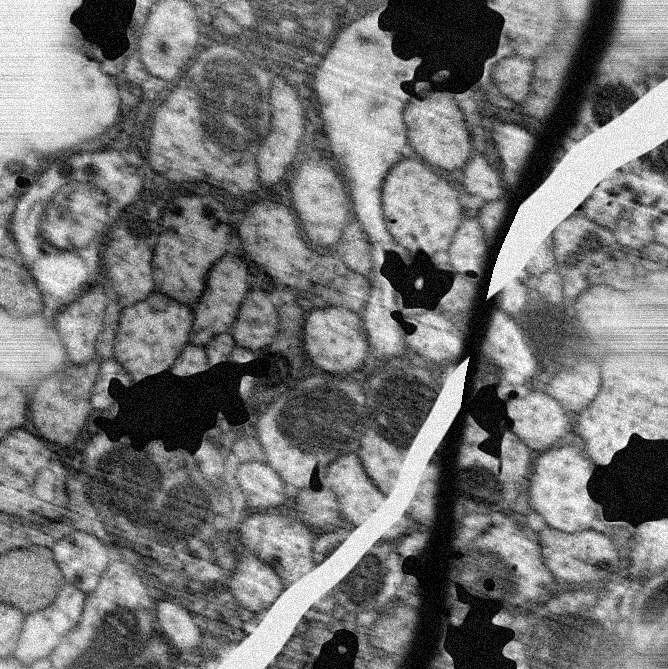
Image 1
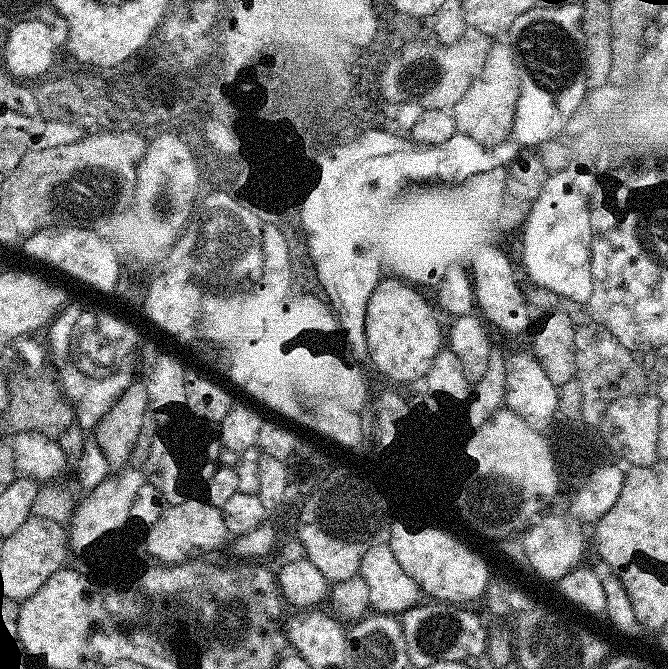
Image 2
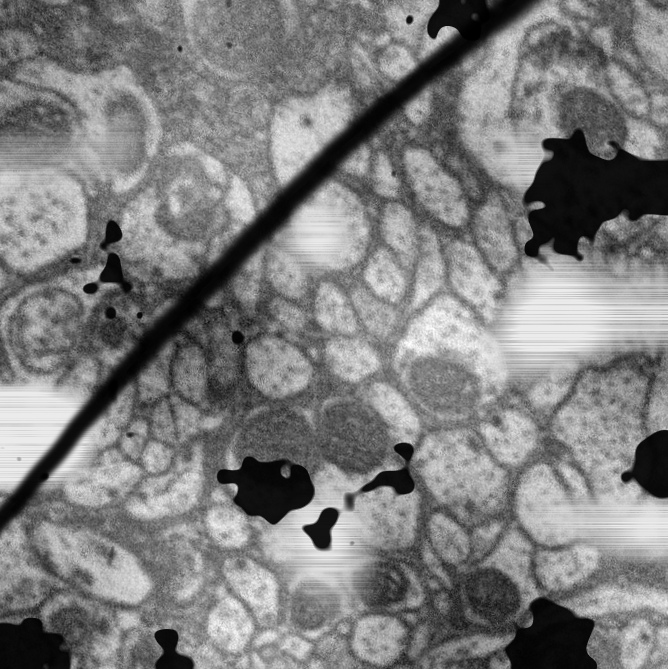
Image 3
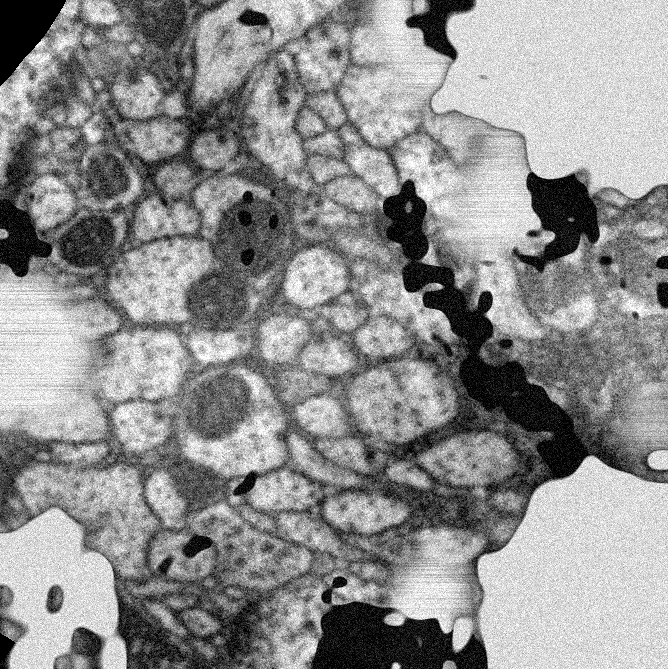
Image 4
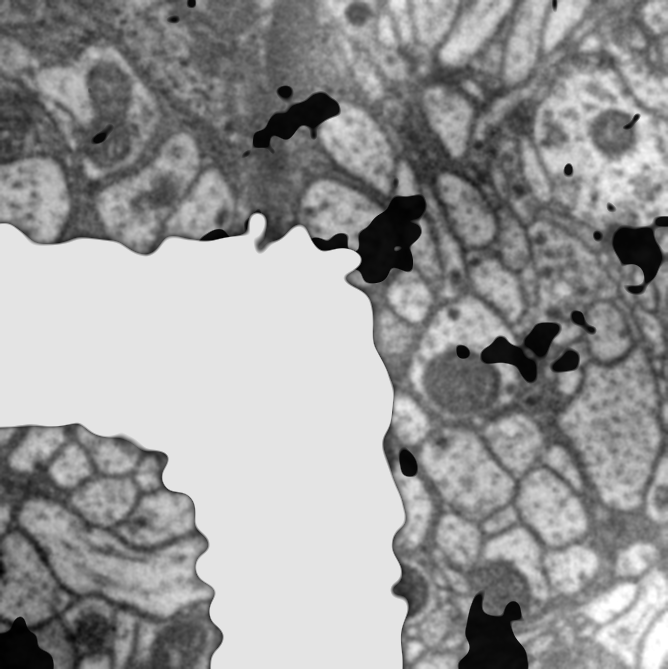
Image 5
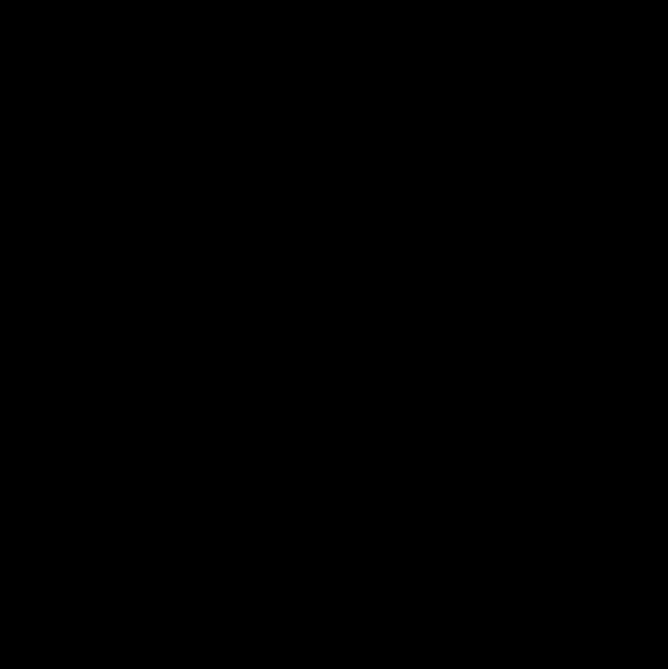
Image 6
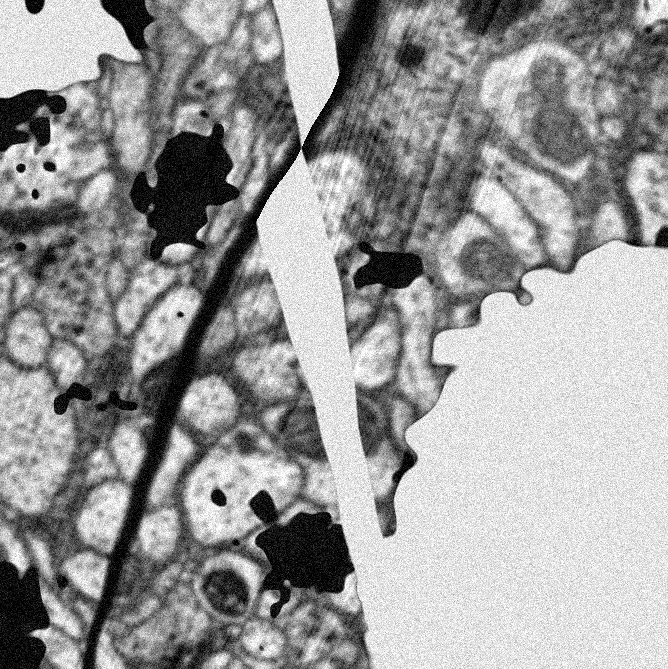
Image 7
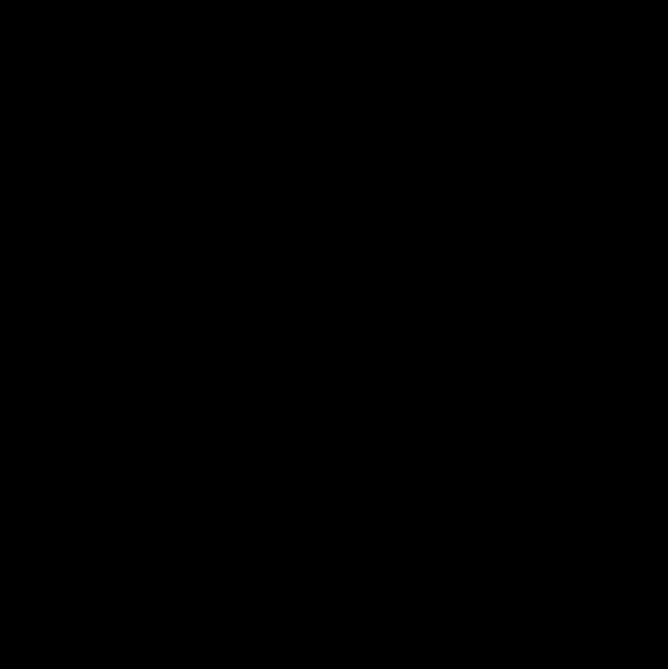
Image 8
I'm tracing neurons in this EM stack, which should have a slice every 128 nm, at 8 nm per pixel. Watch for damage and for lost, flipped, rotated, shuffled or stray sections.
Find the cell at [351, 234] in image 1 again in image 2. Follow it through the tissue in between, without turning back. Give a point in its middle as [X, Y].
[347, 383]

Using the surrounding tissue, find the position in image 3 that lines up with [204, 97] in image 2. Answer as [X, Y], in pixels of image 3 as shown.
[158, 40]

